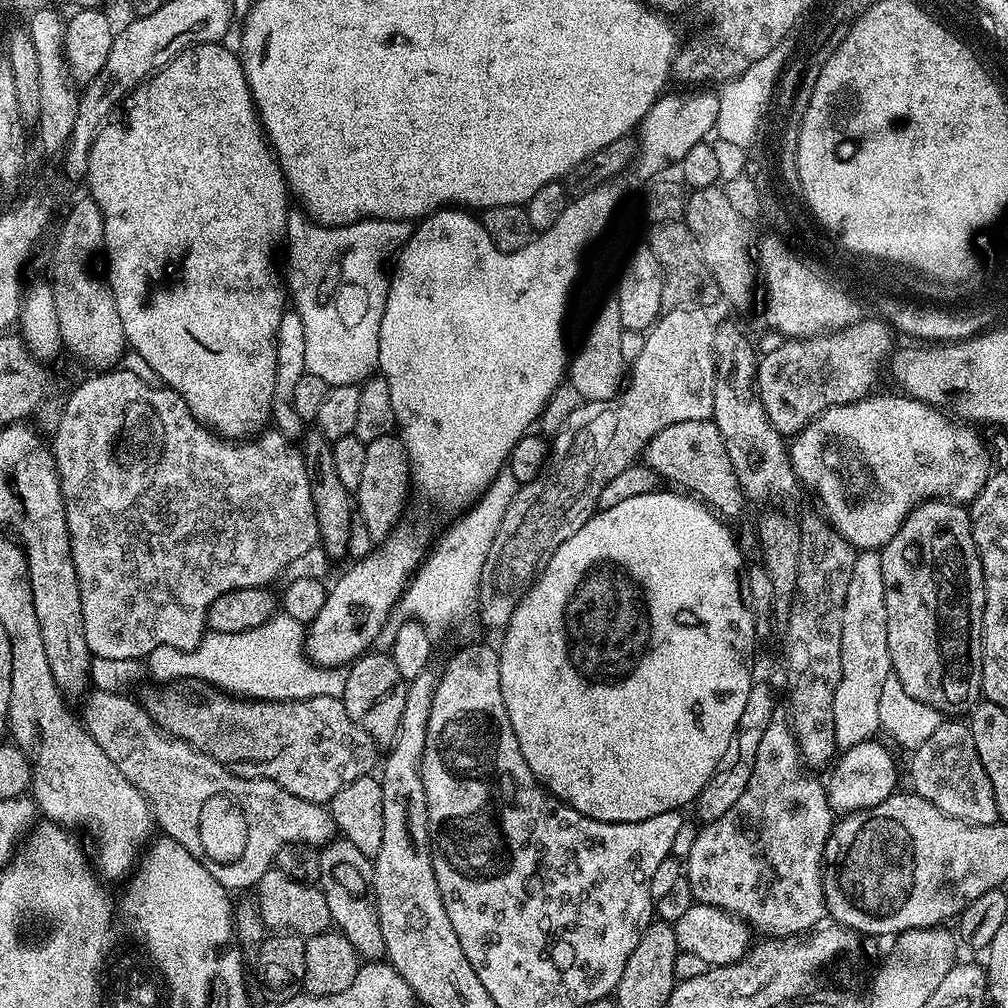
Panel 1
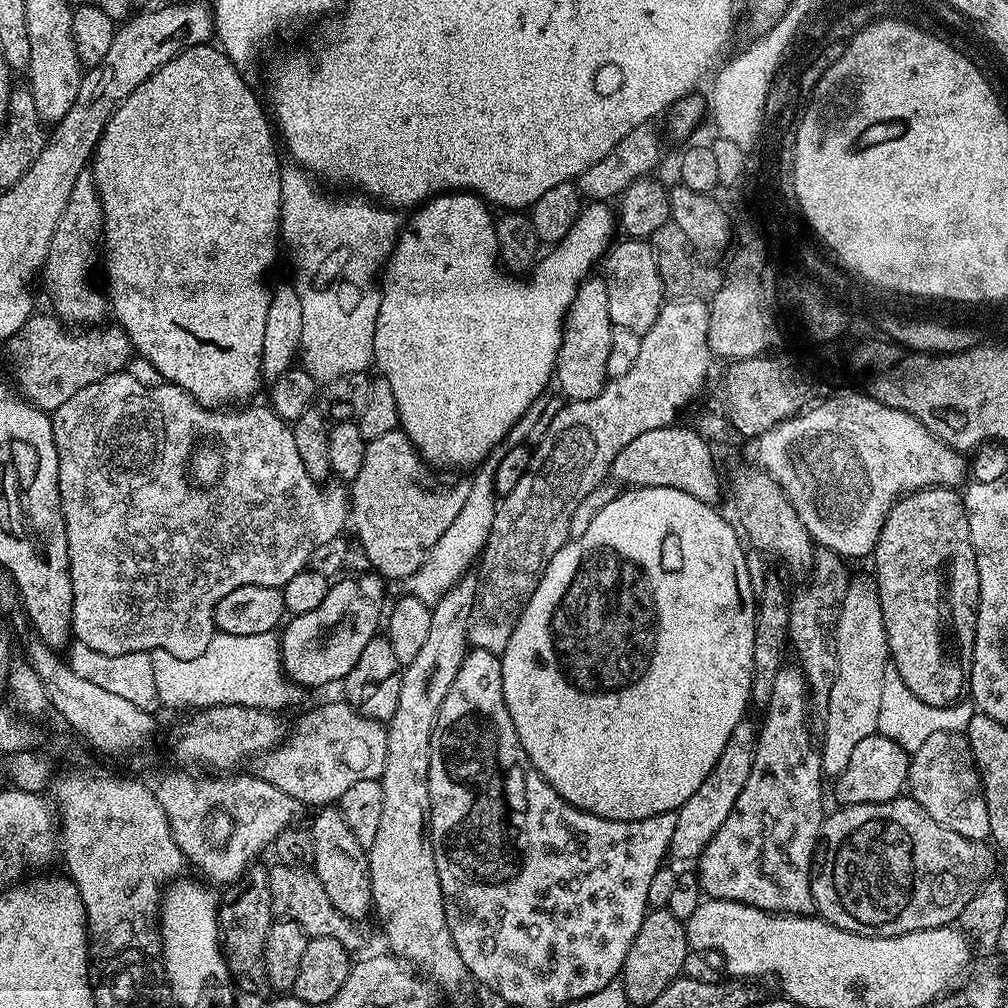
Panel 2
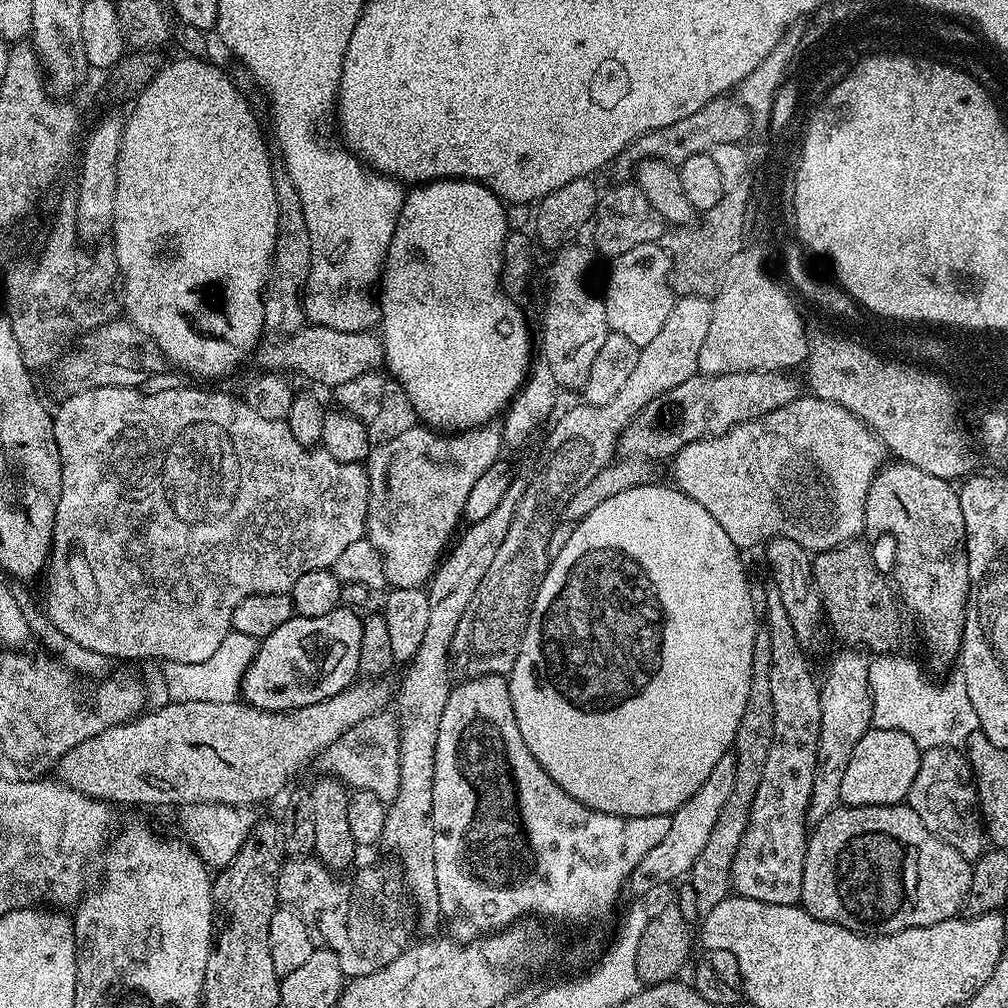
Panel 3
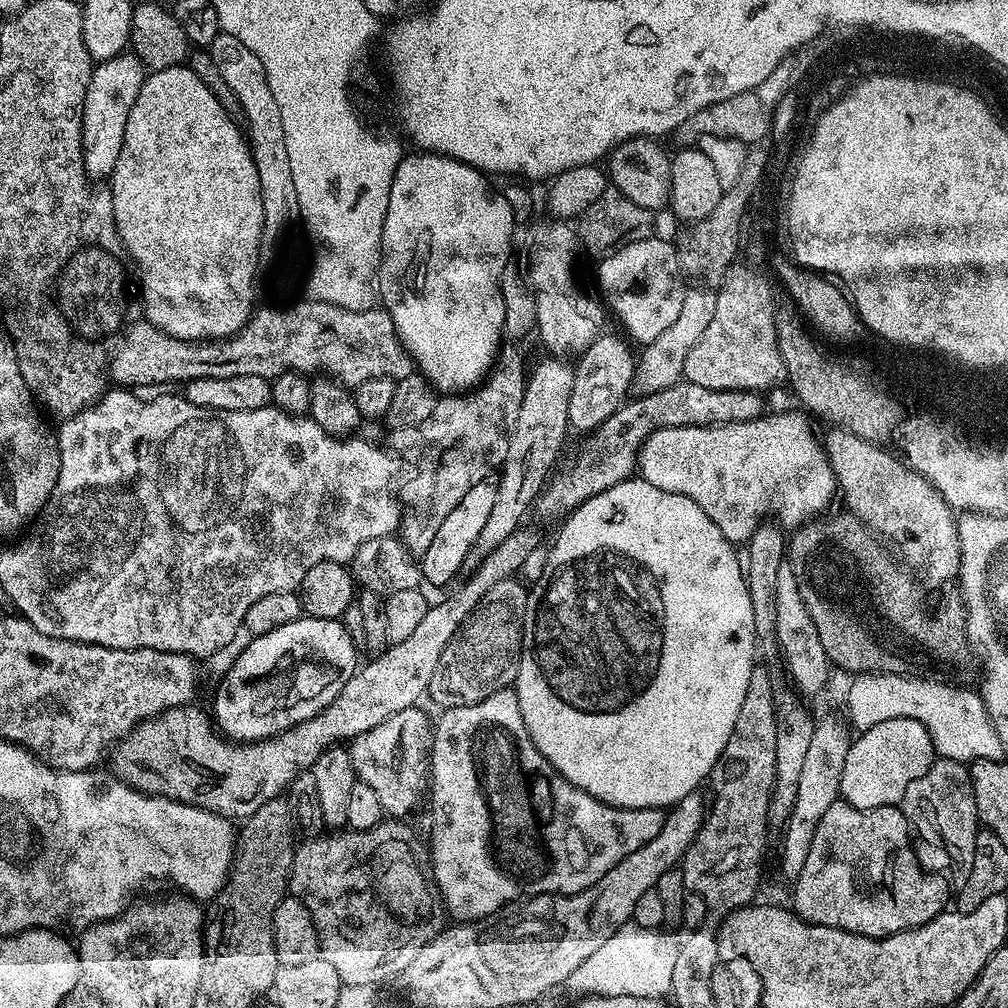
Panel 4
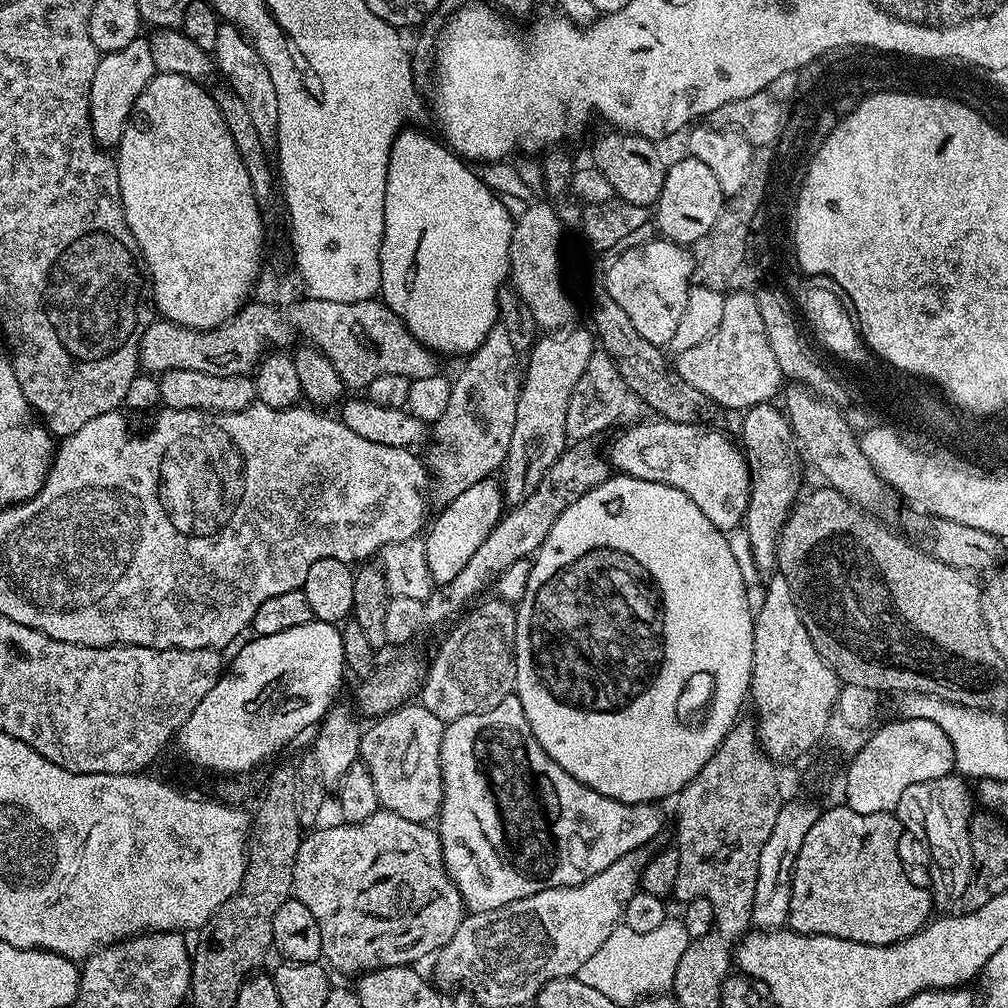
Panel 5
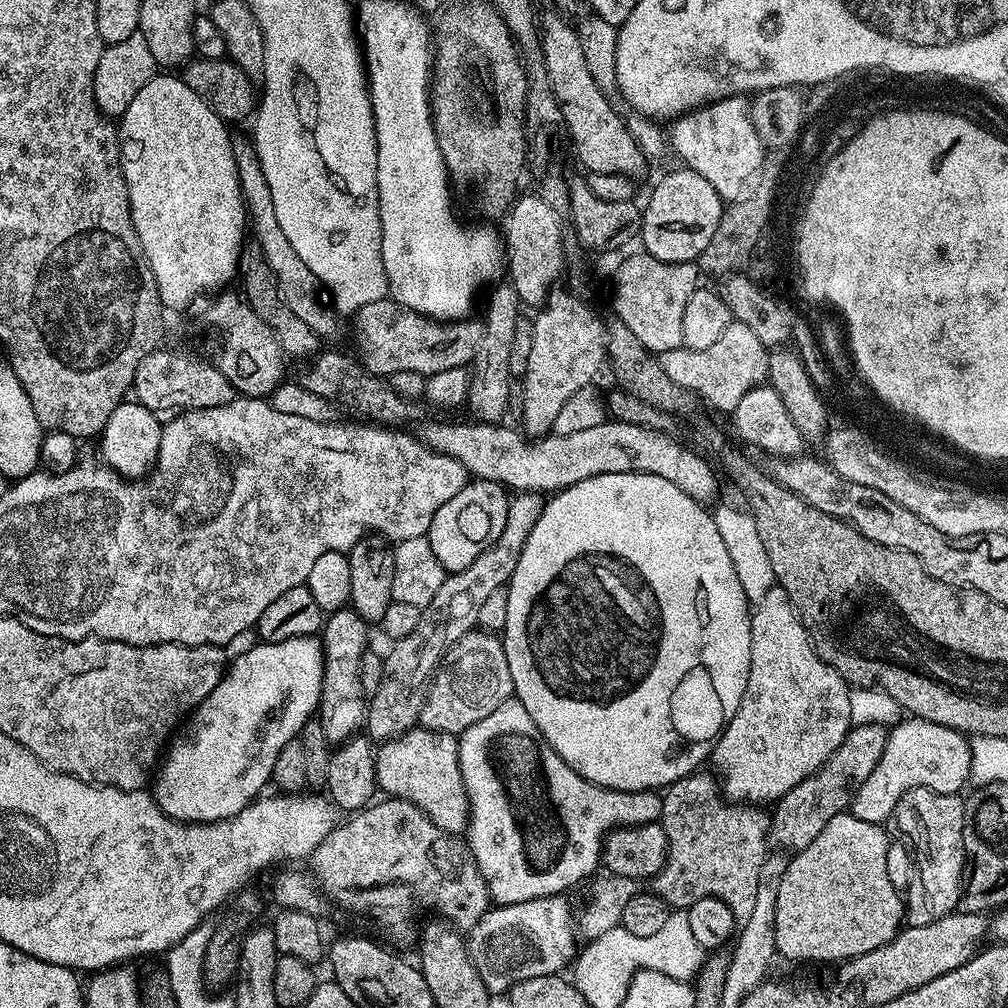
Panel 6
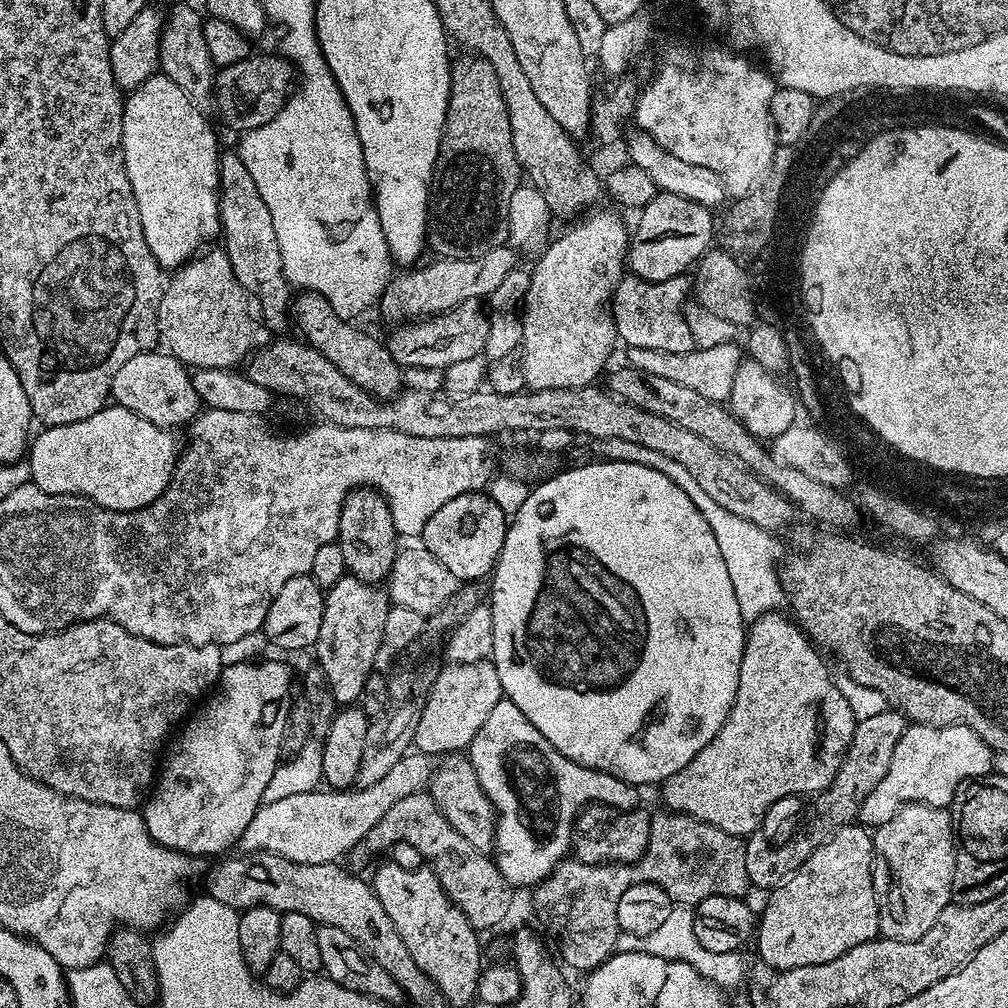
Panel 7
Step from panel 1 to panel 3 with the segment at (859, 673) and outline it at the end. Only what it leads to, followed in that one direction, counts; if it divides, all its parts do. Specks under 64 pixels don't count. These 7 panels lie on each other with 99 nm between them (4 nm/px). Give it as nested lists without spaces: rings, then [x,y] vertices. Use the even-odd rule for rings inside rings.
[[[860,650],[840,651],[844,652],[833,658],[828,677],[820,684],[822,726],[818,738],[814,786],[808,807],[808,823],[812,826],[826,818],[826,814],[830,814],[841,803],[842,774],[846,770],[846,762],[850,762],[854,746],[858,746],[868,729],[873,727],[871,688],[867,680],[869,657]]]

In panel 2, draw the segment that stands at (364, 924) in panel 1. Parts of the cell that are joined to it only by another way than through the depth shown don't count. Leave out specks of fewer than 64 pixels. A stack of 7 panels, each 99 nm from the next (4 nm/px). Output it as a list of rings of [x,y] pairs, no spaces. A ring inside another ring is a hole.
[[[324,806],[310,823],[310,831],[316,847],[316,863],[314,871],[318,882],[330,894],[330,902],[334,902],[334,910],[347,920],[361,922],[373,911],[372,887],[370,886],[370,866],[368,853],[354,838],[350,826],[346,826],[346,818],[342,818],[339,807]]]

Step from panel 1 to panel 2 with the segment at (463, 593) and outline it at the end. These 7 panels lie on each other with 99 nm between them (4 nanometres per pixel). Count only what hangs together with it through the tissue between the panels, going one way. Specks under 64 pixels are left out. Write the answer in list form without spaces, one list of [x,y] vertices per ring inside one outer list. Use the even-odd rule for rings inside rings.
[[[489,454],[484,463],[475,469],[476,477],[471,477],[472,489],[466,498],[466,506],[462,506],[462,514],[458,514],[458,518],[450,522],[446,534],[442,534],[442,538],[438,538],[438,542],[432,545],[420,569],[408,577],[407,591],[417,596],[423,604],[429,606],[437,604],[471,569],[468,567],[471,564],[473,567],[479,561],[480,554],[484,551],[484,544],[488,541],[488,535],[494,526],[498,507],[496,462],[497,457]]]

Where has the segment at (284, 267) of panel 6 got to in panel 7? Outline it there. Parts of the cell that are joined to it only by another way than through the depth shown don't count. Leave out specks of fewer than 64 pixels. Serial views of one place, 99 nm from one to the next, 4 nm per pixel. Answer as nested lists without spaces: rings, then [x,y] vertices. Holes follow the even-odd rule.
[[[304,292],[297,302],[295,299],[292,320],[296,324],[301,332],[299,335],[305,340],[305,343],[311,345],[312,348],[318,350],[328,361],[332,362],[334,366],[337,366],[338,370],[346,374],[351,381],[354,381],[356,385],[362,386],[372,395],[376,395],[380,399],[391,399],[392,397],[399,395],[401,388],[403,387],[403,369],[402,366],[397,363],[396,359],[390,354],[388,347],[385,343],[380,343],[368,333],[356,328],[356,324],[351,321],[344,320],[342,317],[334,313],[333,308],[326,303],[324,296],[319,296],[316,293]]]

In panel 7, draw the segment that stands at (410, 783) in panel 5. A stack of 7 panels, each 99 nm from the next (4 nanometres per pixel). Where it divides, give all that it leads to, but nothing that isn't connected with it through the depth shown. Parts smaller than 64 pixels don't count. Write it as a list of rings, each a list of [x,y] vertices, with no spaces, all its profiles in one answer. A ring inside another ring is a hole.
[[[464,754],[449,755],[443,763],[432,774],[432,801],[440,807],[454,830],[458,830],[458,834],[462,834],[462,838],[466,838],[470,846],[474,846],[474,850],[491,853],[496,842],[497,815],[490,798],[486,798],[486,790],[482,790],[482,782],[478,782],[478,774],[474,774],[474,766]]]

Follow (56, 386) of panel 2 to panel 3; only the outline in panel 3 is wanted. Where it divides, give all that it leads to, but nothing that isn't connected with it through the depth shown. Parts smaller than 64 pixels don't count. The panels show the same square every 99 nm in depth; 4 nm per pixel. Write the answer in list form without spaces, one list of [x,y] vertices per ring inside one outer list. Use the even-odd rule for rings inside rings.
[[[117,318],[85,335],[80,349],[61,366],[64,392],[85,392],[99,388],[140,388],[151,376],[165,371],[166,361],[158,346],[143,336],[127,319]]]

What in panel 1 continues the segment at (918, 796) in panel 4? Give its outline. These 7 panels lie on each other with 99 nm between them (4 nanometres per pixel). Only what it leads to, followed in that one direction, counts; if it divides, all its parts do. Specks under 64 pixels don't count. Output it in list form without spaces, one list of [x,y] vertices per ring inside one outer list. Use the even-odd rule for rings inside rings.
[[[959,719],[949,720],[952,720],[949,724],[941,722],[930,738],[911,753],[911,787],[916,795],[938,806],[942,814],[950,814],[950,818],[964,820],[967,824],[997,823],[994,786],[990,786],[990,778],[978,758],[972,729],[967,723],[959,724],[956,721]]]

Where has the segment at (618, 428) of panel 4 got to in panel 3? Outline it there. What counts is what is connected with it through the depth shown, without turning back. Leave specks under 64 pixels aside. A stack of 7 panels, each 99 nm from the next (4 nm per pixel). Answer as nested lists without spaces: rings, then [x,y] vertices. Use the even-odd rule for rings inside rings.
[[[731,372],[730,374],[718,374],[717,376],[697,374],[686,378],[686,382],[681,382],[679,386],[674,386],[674,390],[651,400],[622,430],[618,452],[624,458],[651,458],[650,456],[665,456],[665,458],[668,458],[690,442],[704,440],[707,436],[726,434],[731,428],[742,422],[762,418],[766,414],[794,402],[801,394],[801,381],[799,384],[792,377],[792,374],[785,374],[784,372]]]

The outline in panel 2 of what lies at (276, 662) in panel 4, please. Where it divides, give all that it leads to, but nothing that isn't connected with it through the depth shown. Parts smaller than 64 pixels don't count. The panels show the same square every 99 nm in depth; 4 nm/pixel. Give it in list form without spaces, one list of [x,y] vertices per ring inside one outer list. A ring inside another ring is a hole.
[[[371,575],[360,576],[357,580],[337,579],[329,587],[326,598],[322,598],[322,603],[310,610],[310,614],[292,616],[283,625],[280,636],[280,663],[285,677],[291,683],[305,689],[320,688],[331,680],[343,681],[344,677],[350,674],[366,642],[378,635],[379,628],[376,627],[379,624],[381,627],[382,613],[385,611],[385,581],[379,575]]]

